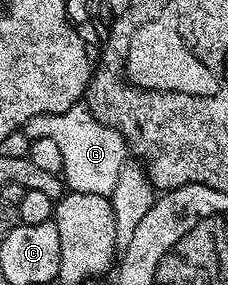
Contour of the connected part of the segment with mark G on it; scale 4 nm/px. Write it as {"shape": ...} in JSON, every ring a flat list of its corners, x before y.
{"shape":[[86,104,69,107,64,113,41,113,29,119,25,126,28,138,44,137,53,139,61,151,66,188,72,193,88,193,110,197,113,187,117,187,117,175,129,159,127,142,113,127,101,123,91,114]]}

